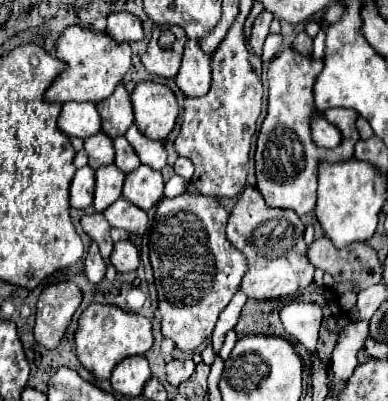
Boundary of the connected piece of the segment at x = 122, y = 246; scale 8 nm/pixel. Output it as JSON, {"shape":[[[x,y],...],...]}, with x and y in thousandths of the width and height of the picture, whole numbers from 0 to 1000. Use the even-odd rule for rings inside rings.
{"shape":[[[335,599],[304,603],[304,608],[294,608],[284,653],[289,653],[289,663],[304,678],[335,683],[335,678],[351,678],[356,673],[356,663],[361,663],[361,633],[356,633],[351,613]]]}

